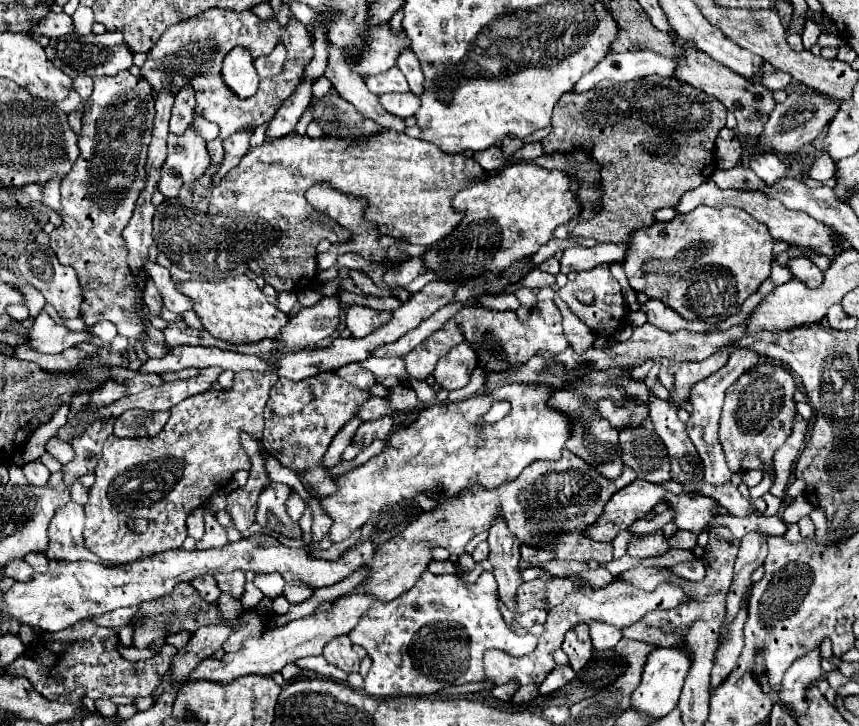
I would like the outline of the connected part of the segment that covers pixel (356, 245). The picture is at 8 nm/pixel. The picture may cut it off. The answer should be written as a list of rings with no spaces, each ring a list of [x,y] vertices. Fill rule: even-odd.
[[[321,182],[321,184],[313,184],[309,190],[307,190],[307,202],[311,208],[315,208],[315,212],[319,214],[325,214],[329,216],[331,220],[335,220],[339,226],[343,226],[345,230],[351,232],[349,240],[345,242],[337,242],[337,244],[331,244],[329,252],[335,254],[335,256],[341,256],[341,254],[359,254],[365,262],[371,262],[371,264],[377,264],[377,266],[383,266],[385,270],[393,270],[399,266],[397,260],[391,260],[389,254],[387,254],[387,248],[383,248],[379,244],[381,240],[381,232],[379,232],[379,226],[371,220],[365,218],[365,208],[367,208],[367,200],[365,198],[357,198],[357,196],[351,196],[351,194],[345,194],[345,192],[339,192],[335,188],[331,188],[331,184],[327,182]]]

